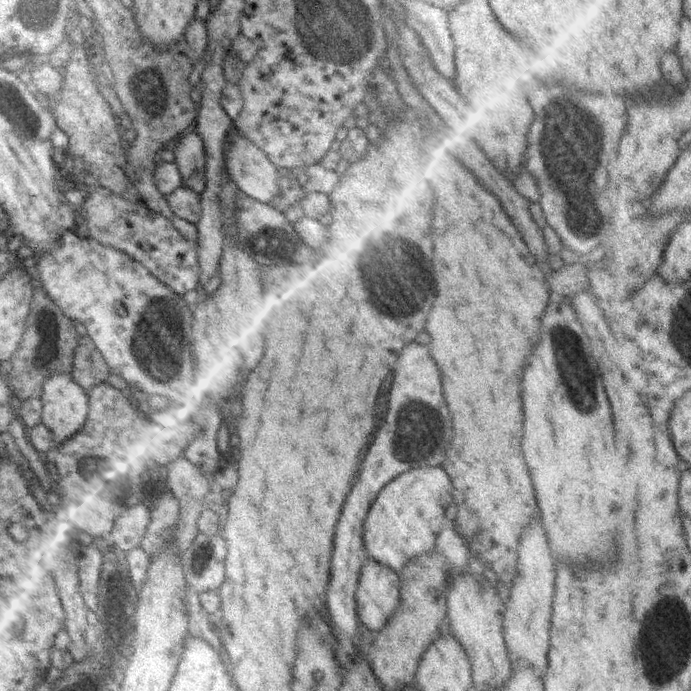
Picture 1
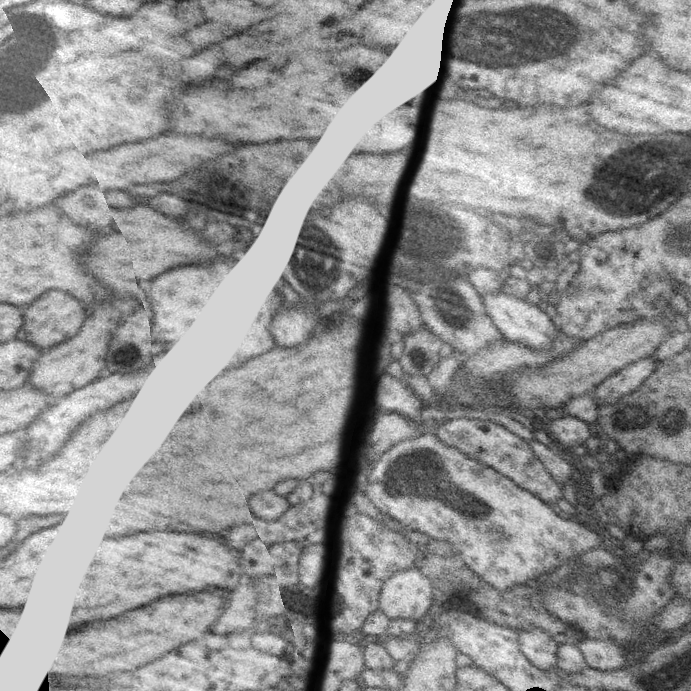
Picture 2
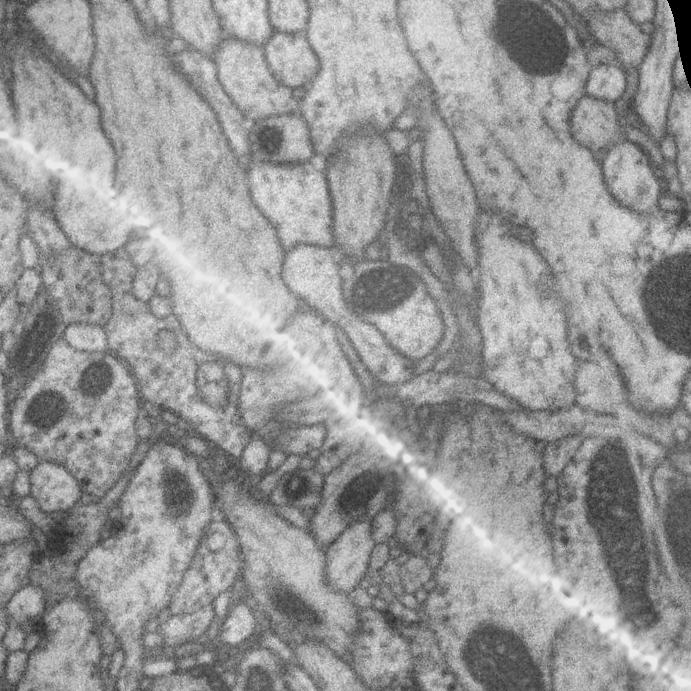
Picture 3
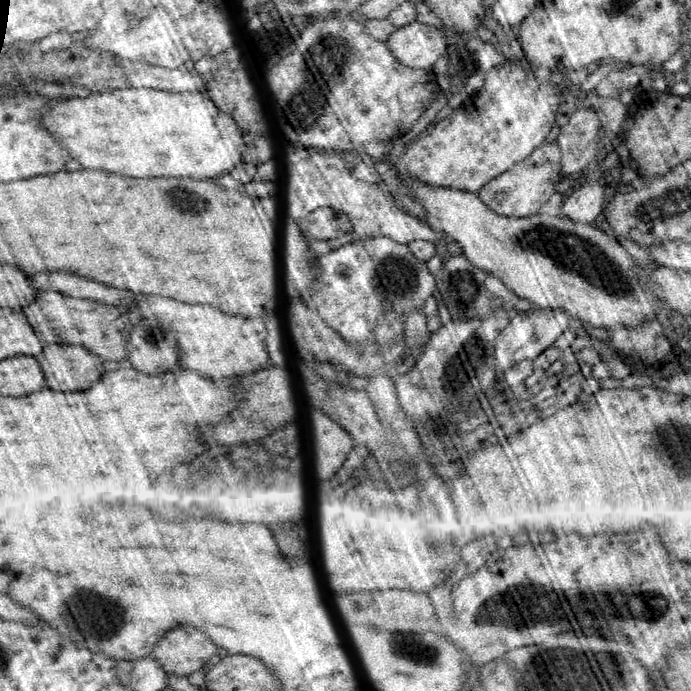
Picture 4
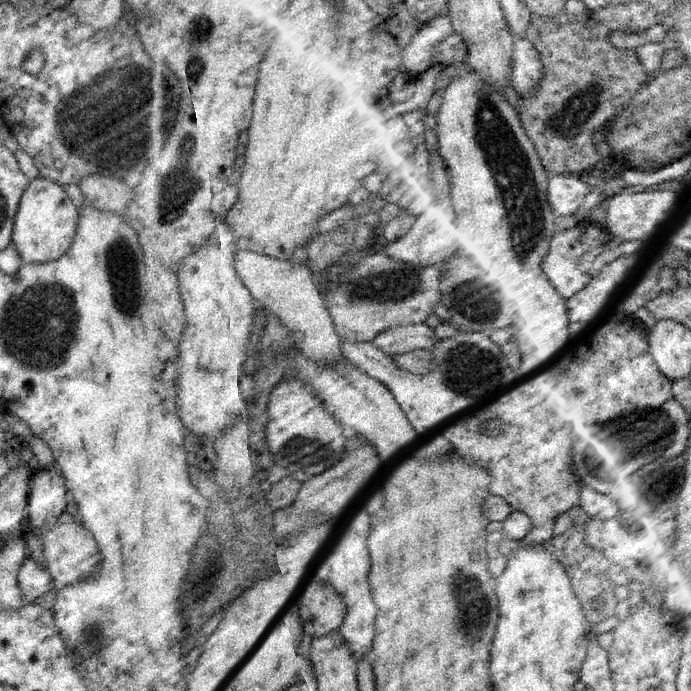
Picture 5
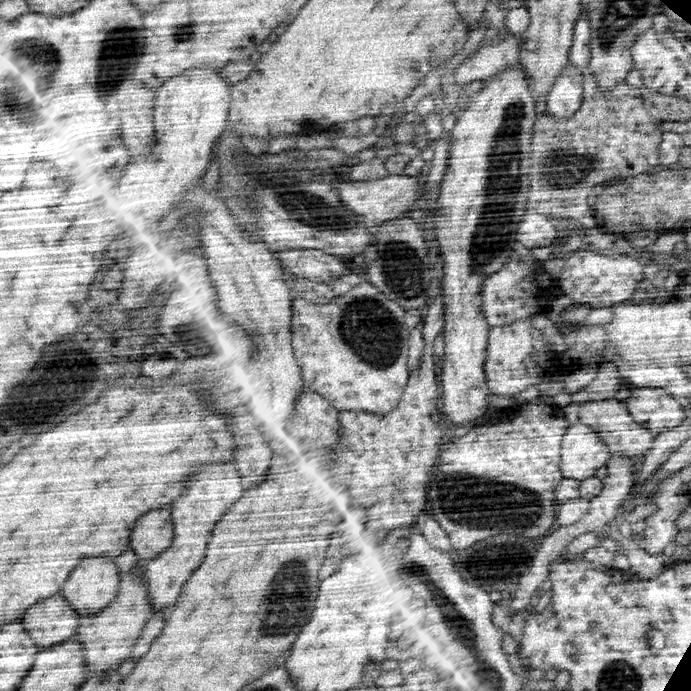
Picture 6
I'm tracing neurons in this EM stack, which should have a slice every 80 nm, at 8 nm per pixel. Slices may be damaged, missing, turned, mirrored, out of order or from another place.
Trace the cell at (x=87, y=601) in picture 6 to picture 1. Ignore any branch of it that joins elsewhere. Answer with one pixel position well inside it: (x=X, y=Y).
(x=441, y=674)

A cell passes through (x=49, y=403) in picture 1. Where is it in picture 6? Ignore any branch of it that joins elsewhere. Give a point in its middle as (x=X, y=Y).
(x=584, y=453)

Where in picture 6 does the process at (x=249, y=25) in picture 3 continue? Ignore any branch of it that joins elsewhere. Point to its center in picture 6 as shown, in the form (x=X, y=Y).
(x=60, y=673)

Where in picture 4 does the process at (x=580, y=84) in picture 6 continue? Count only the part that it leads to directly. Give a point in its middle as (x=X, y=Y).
(x=683, y=255)

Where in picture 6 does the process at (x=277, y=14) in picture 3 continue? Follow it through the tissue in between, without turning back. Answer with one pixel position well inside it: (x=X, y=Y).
(x=53, y=623)

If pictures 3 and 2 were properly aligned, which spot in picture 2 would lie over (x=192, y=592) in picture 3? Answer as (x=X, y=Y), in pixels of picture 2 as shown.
(x=518, y=464)

